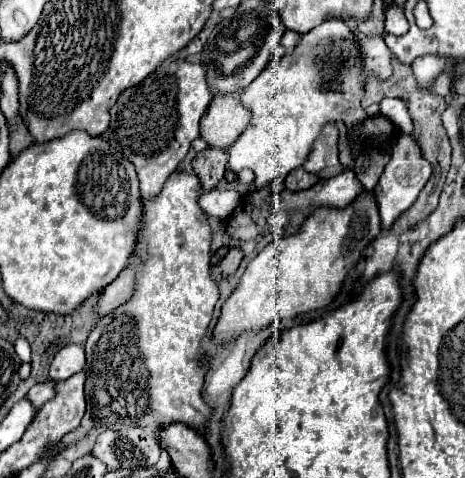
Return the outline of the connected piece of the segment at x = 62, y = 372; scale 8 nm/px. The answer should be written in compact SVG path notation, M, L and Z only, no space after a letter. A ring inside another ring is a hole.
M66 345L60 349L50 365L50 379L52 381L64 381L78 373L84 367L84 349L82 345Z

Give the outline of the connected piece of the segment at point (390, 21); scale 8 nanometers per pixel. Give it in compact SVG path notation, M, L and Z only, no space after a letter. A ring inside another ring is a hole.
M392 3L386 9L386 33L392 33L392 35L408 33L408 21L406 21L404 9L400 5Z

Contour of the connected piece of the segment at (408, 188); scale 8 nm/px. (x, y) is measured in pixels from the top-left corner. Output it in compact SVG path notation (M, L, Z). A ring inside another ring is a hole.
M400 133L396 137L396 141L392 143L392 161L388 163L388 167L384 169L384 175L376 187L376 199L380 203L380 221L382 227L390 227L402 211L406 211L418 197L418 193L424 189L424 185L428 183L432 175L432 167L430 163L420 155L420 147L418 143L410 137Z

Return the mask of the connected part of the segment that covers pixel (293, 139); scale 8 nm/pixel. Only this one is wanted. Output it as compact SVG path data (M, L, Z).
M326 19L310 33L302 35L292 53L286 53L280 59L272 59L270 65L244 89L242 103L252 111L252 119L250 125L242 131L242 135L230 145L228 165L234 173L240 173L242 169L254 171L256 189L272 187L273 191L282 192L283 184L276 181L286 179L294 169L304 165L306 157L312 151L314 141L318 139L322 129L330 123L342 121L348 129L352 153L360 151L364 137L358 137L354 133L354 127L358 123L364 123L364 115L366 115L360 105L364 97L364 75L362 75L364 63L360 61L360 55L352 55L350 51L344 51L342 45L356 45L356 35L342 19Z

